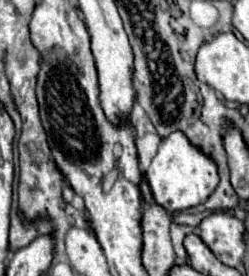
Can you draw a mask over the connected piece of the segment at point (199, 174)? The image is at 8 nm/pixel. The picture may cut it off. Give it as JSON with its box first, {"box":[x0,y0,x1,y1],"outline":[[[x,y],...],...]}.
{"box":[146,133,218,213],"outline":[[[172,133],[170,137],[162,139],[156,157],[146,169],[146,179],[152,189],[154,201],[168,213],[184,211],[204,203],[218,185],[218,173],[214,161],[210,161],[210,157],[206,157],[200,149],[194,149],[194,145],[186,141],[184,133]]]}

